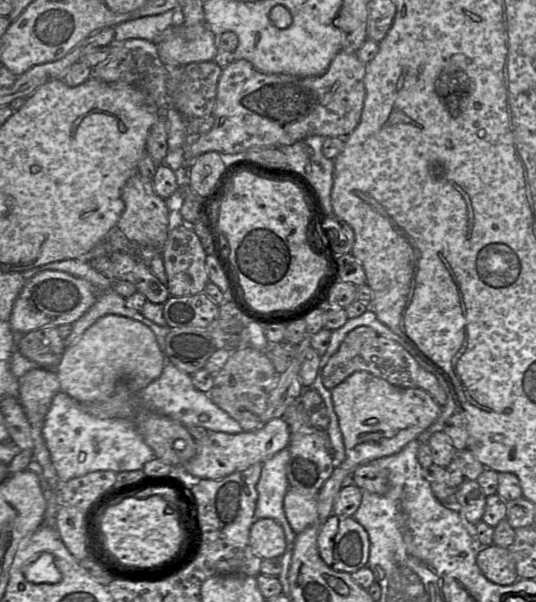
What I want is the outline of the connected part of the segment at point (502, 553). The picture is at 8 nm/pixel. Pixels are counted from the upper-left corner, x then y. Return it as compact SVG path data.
M495 544L481 547L477 564L484 576L495 584L511 585L519 579L515 560L506 547Z

